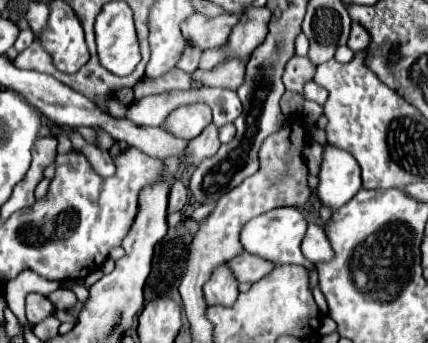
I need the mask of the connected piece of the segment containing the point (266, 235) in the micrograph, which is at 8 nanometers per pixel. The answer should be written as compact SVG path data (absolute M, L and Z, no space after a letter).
M275 208L275 210L269 210L269 212L253 218L251 222L247 222L245 228L241 230L241 242L249 254L257 254L265 260L271 260L277 266L301 264L309 270L315 270L315 266L311 262L307 262L301 254L301 240L303 240L303 234L307 232L307 226L309 224L307 224L303 210L299 210L299 208Z

